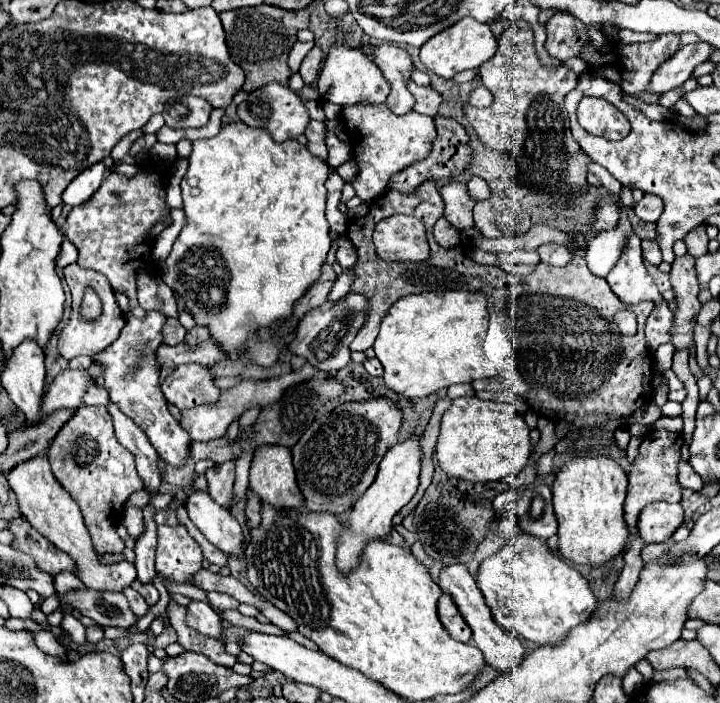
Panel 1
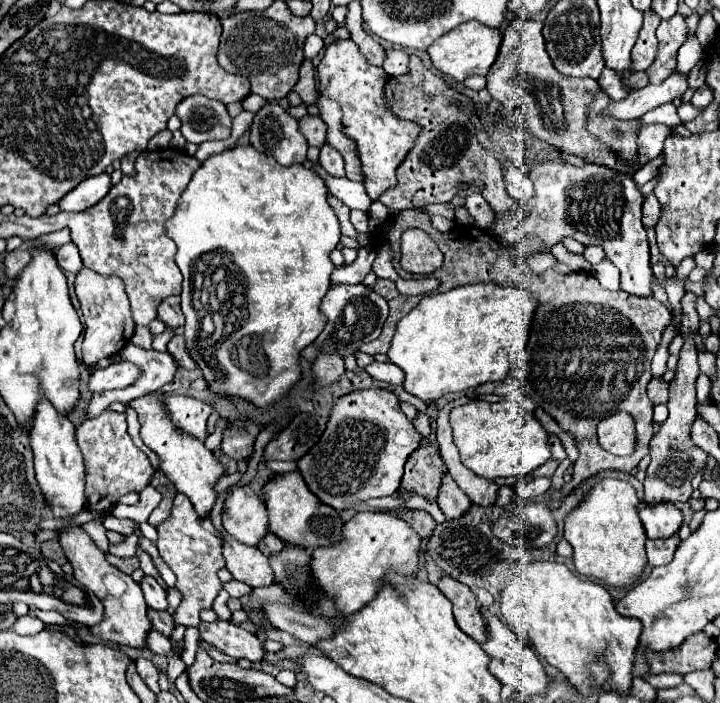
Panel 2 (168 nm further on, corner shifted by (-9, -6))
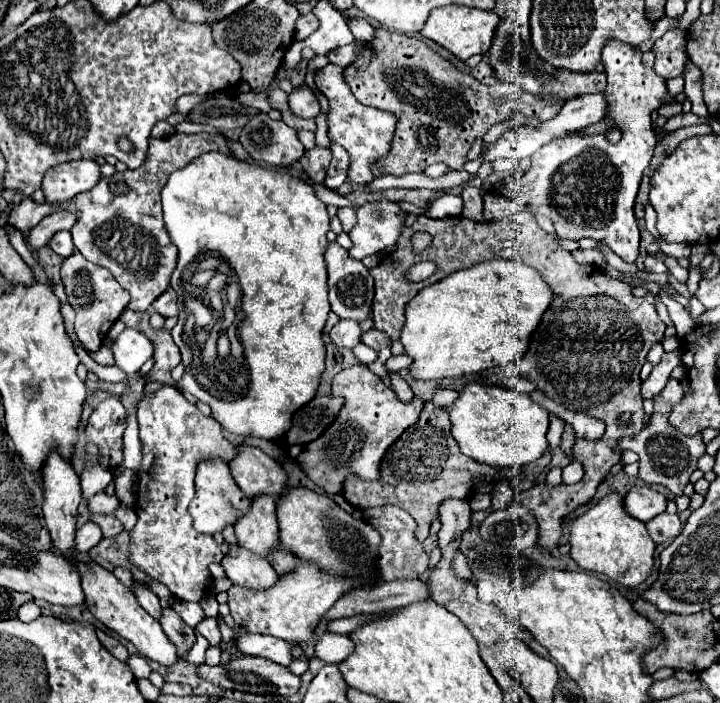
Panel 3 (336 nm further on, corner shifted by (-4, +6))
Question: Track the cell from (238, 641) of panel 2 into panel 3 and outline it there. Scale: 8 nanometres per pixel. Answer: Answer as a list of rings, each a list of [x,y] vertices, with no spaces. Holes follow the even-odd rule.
[[[240,634],[234,638],[234,646],[242,654],[250,656],[260,656],[266,660],[272,660],[276,664],[288,666],[294,658],[290,654],[290,644],[286,640],[274,638],[274,636],[264,636],[264,634]]]

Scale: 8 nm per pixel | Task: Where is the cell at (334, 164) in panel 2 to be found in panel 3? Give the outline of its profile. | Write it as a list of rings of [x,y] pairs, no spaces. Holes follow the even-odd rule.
[[[314,146],[312,150],[308,150],[308,152],[300,158],[300,164],[302,164],[302,168],[308,172],[308,176],[310,176],[312,182],[322,184],[324,178],[326,178],[326,170],[328,170],[330,160],[332,160],[332,152],[330,152],[328,148]]]

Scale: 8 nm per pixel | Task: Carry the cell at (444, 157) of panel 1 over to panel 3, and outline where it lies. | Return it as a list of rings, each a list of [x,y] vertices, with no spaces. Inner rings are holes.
[[[376,28],[376,38],[364,46],[358,60],[344,70],[344,76],[358,102],[396,114],[398,124],[392,150],[380,164],[384,172],[394,176],[424,172],[434,162],[462,170],[472,144],[492,126],[508,122],[516,110],[528,114],[526,106],[522,110],[528,98],[520,88],[502,82],[486,86],[470,74],[456,70],[422,40],[386,28]]]

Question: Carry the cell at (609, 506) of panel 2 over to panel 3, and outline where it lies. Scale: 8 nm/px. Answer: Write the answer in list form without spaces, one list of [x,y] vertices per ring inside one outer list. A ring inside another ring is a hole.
[[[618,492],[604,496],[596,506],[570,524],[570,546],[570,556],[582,570],[606,574],[624,586],[642,584],[654,566],[652,556],[656,544],[648,536],[644,522],[626,512],[624,498]]]

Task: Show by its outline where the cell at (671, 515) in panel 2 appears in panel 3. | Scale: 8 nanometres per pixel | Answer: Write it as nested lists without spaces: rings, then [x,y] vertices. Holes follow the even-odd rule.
[[[636,486],[624,496],[624,506],[628,508],[628,514],[638,518],[640,522],[648,522],[666,512],[666,504],[668,500],[664,494],[646,486]]]

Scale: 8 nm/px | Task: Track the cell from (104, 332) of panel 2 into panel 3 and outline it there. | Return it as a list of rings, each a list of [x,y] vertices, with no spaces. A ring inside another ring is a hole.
[[[74,252],[72,256],[68,256],[64,260],[60,274],[62,274],[62,282],[66,288],[70,306],[76,310],[76,336],[88,350],[96,352],[102,346],[104,338],[108,336],[108,330],[112,328],[112,324],[126,310],[130,296],[118,284],[118,280],[112,276],[112,272],[84,260],[84,256],[80,256],[80,252]]]

